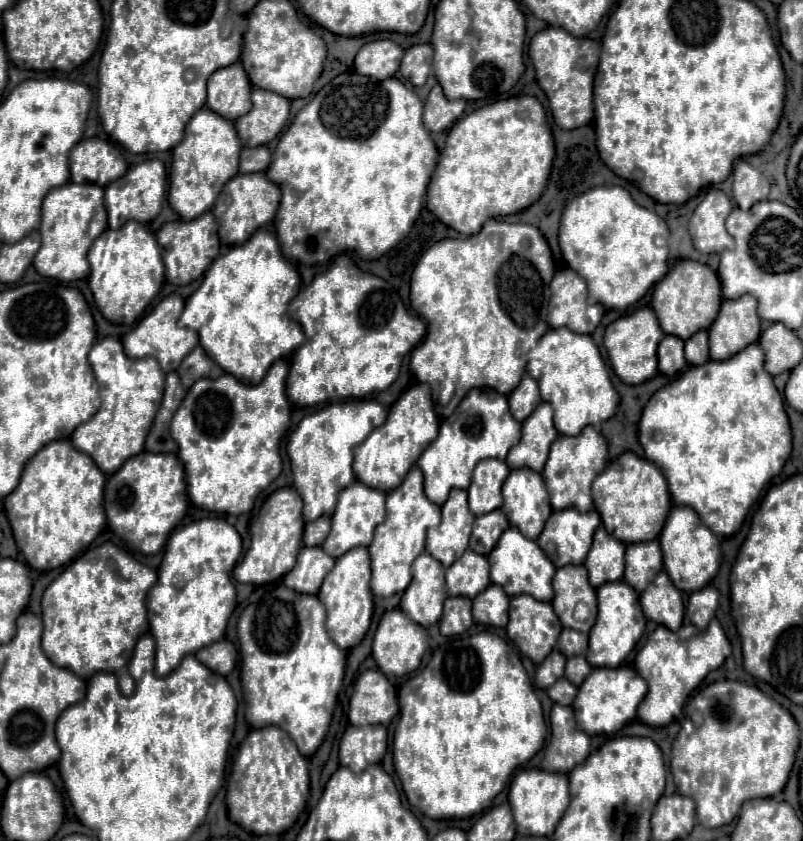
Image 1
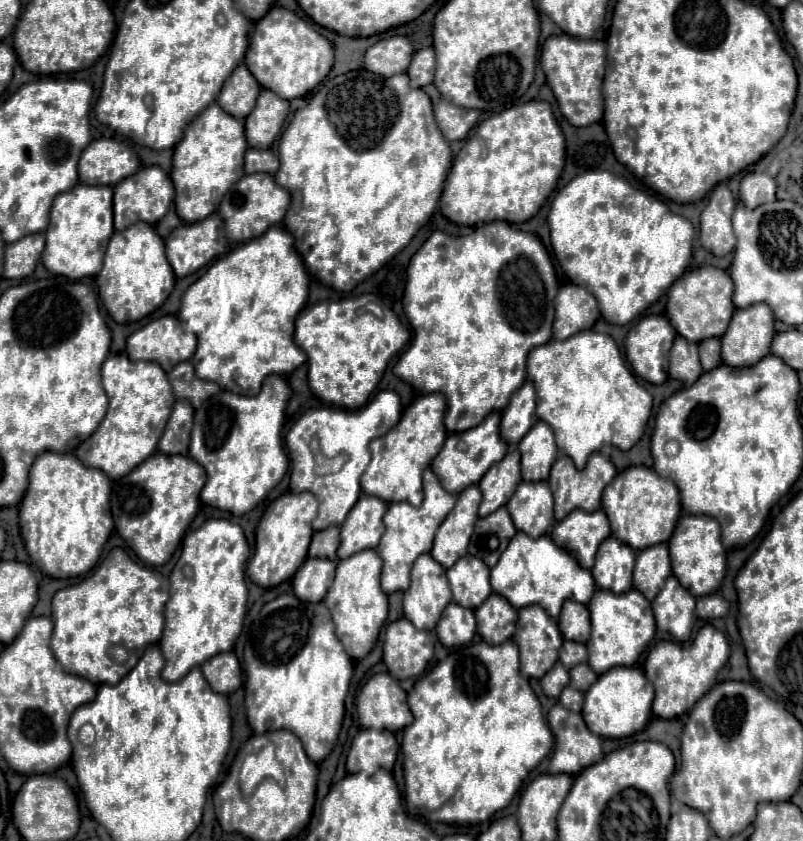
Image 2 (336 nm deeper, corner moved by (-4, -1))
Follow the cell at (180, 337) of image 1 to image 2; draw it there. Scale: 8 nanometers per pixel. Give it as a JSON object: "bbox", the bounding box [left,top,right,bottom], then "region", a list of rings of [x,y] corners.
{"bbox":[125,315,197,373],"region":[[[165,315],[159,317],[151,323],[147,323],[145,327],[141,327],[139,331],[135,331],[129,339],[127,339],[125,352],[129,359],[133,361],[155,361],[159,363],[167,373],[181,361],[191,361],[193,355],[197,351],[197,337],[195,331],[187,331],[185,327],[179,325],[177,317],[173,315]]]}

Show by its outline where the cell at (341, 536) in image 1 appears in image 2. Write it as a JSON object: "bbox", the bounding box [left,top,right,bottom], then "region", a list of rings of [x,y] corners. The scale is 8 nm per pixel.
{"bbox":[337,495,387,559],"region":[[[361,495],[359,501],[349,511],[345,523],[341,525],[341,545],[337,557],[345,559],[355,555],[357,551],[375,549],[385,531],[383,525],[385,511],[387,511],[385,501],[371,495]]]}

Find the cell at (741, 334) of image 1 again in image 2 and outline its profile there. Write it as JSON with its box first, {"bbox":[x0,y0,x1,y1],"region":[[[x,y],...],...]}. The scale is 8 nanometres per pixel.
{"bbox":[721,303,775,367],"region":[[[757,303],[747,309],[737,309],[725,335],[721,337],[723,363],[729,367],[751,367],[753,363],[757,363],[757,359],[769,355],[773,335],[775,335],[775,317],[773,311],[769,311],[769,305]]]}

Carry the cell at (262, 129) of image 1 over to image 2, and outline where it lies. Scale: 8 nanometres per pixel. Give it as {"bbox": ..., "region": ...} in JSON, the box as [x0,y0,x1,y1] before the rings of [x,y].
{"bbox":[245,89,289,149],"region":[[[263,89],[257,99],[257,107],[245,119],[245,135],[249,147],[269,149],[281,133],[287,113],[289,101],[281,99],[269,89]]]}

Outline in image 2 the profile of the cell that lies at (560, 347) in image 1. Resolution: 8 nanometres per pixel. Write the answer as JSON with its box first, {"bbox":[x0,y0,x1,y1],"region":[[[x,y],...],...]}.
{"bbox":[527,329,651,469],"region":[[[589,329],[565,341],[551,339],[549,343],[535,347],[529,353],[527,375],[529,381],[537,387],[537,417],[553,427],[557,447],[573,459],[577,469],[585,467],[587,457],[591,453],[597,453],[603,445],[615,445],[621,451],[629,451],[641,439],[645,425],[651,417],[651,395],[645,387],[637,383],[635,375],[625,365],[617,343],[605,333],[595,333]]]}

